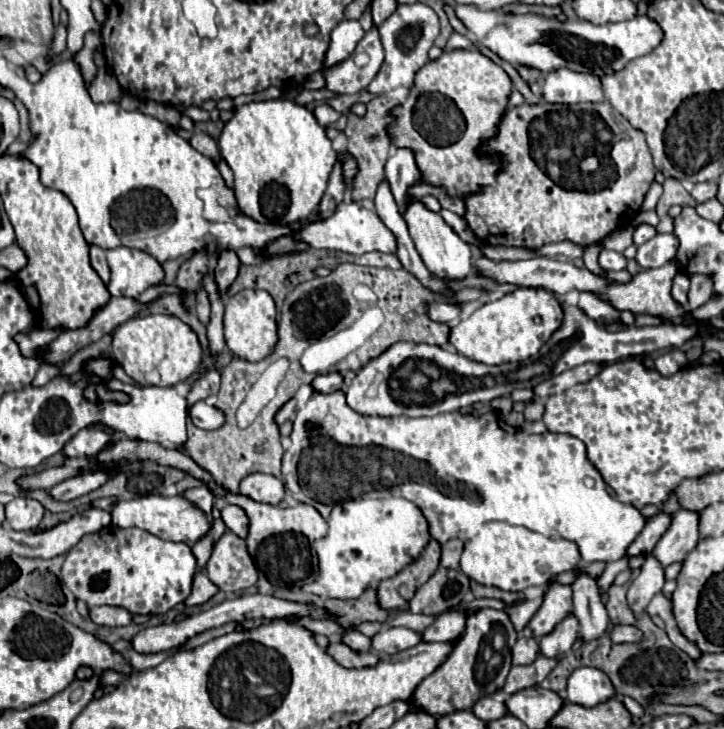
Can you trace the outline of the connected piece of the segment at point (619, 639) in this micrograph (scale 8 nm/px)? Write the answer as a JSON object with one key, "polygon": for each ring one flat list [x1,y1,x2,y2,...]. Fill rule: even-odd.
{"polygon":[[614,626,610,632,612,642,622,644,622,642,638,642,640,640,640,630,634,626]]}

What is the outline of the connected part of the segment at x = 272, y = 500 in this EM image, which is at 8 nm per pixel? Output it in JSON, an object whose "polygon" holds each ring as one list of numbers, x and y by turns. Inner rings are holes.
{"polygon":[[248,474,240,482,240,494,256,500,256,502,266,502,266,504,278,504,284,500,284,486,280,478,270,476,270,474]]}

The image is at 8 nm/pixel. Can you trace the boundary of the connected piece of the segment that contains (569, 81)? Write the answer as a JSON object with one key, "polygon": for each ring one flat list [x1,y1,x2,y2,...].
{"polygon":[[568,68,552,70,544,78,542,98,556,104,578,104,578,102,604,102,600,78,586,72,574,72]]}

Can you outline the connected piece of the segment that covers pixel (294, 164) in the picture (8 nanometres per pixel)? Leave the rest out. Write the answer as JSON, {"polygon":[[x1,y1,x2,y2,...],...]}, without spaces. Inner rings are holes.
{"polygon":[[264,100,234,108,234,116,226,122,216,142,220,156,234,172,238,206,244,214,256,218,256,222,296,222,296,218,308,218,318,208,328,186,330,172,338,160,338,154,332,150,332,142,314,114,294,100]]}

